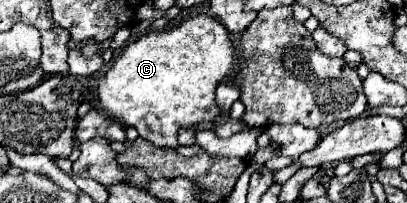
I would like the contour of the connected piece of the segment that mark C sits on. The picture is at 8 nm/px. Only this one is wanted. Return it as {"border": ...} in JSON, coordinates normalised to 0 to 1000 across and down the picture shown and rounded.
{"border":[[[472,79],[442,108],[442,128],[393,158],[369,158],[319,207],[305,256],[275,305],[265,355],[246,384],[241,493],[251,542],[300,601],[305,621],[329,621],[344,670],[373,700],[388,729],[437,729],[437,640],[467,631],[496,601],[526,611],[531,571],[545,532],[531,502],[531,433],[590,335],[585,266],[575,246],[570,197],[560,187],[560,148],[531,108],[521,79]]]}

